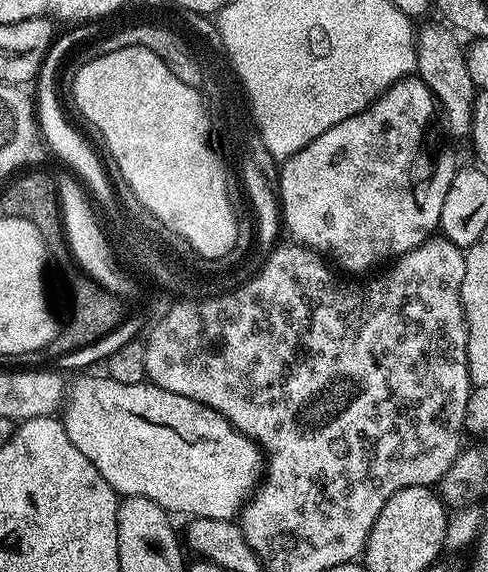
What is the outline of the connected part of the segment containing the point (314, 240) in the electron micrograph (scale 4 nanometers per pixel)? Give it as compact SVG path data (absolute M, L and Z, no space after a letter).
M402 78L369 109L328 128L324 136L318 136L312 144L285 159L280 166L276 194L280 199L281 221L286 230L290 229L294 237L291 239L325 256L339 271L351 270L354 276L362 276L358 274L372 269L377 262L397 260L427 241L439 229L440 208L444 208L448 184L452 184L454 171L460 166L452 155L442 154L435 160L434 167L430 167L429 156L422 154L426 125L434 112L436 114L433 92L422 79Z

